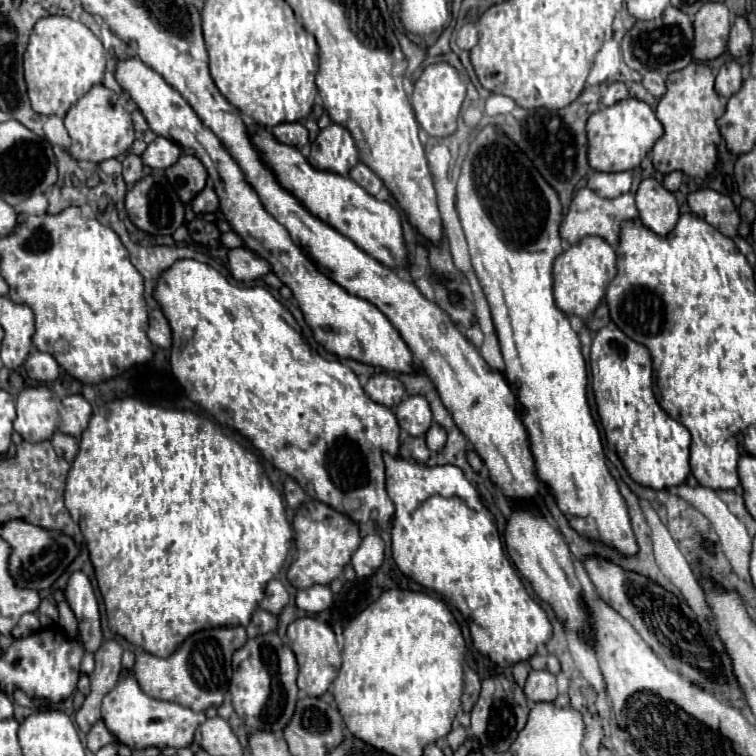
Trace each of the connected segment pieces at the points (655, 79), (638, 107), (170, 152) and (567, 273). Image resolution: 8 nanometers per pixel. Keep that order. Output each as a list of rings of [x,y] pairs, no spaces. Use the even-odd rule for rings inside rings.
[[[650,70],[648,74],[644,74],[642,84],[644,84],[644,88],[646,88],[652,96],[656,96],[656,98],[660,98],[660,96],[666,92],[664,76],[662,76],[662,74],[658,74],[658,72],[652,72],[652,70]]]
[[[626,98],[614,106],[600,108],[588,118],[588,164],[602,172],[622,172],[640,166],[642,158],[652,150],[654,142],[664,134],[654,110],[636,98]]]
[[[158,136],[154,142],[148,144],[146,152],[142,154],[142,160],[150,168],[166,170],[168,166],[172,166],[172,162],[176,162],[176,158],[180,158],[180,154],[182,154],[182,148],[176,142]]]
[[[588,236],[562,252],[554,262],[554,300],[566,316],[590,318],[600,304],[606,286],[616,276],[616,252],[604,238]]]

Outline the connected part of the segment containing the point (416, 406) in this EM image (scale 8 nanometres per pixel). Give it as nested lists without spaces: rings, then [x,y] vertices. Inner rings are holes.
[[[408,396],[396,410],[400,428],[412,436],[424,436],[432,424],[432,410],[424,396]]]

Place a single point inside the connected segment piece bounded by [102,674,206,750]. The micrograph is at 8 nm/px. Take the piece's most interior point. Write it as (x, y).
(137, 720)

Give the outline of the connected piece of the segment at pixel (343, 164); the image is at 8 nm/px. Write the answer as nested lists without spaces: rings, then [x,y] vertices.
[[[334,122],[320,130],[310,148],[308,162],[318,170],[348,176],[348,172],[358,164],[358,150],[350,132]]]

